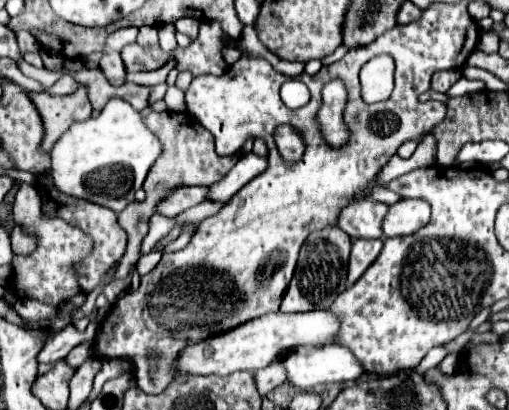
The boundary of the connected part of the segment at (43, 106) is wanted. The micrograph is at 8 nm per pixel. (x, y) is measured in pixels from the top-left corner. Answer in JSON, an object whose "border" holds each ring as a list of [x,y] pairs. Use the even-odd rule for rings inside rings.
{"border":[[[80,85],[76,93],[72,95],[50,95],[50,93],[36,93],[36,91],[26,91],[34,107],[38,109],[42,117],[42,127],[44,127],[44,137],[40,151],[48,153],[54,141],[60,139],[60,135],[74,123],[90,117],[92,105],[88,101],[86,89]]]}

